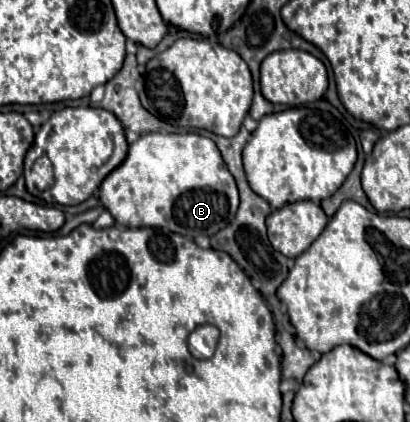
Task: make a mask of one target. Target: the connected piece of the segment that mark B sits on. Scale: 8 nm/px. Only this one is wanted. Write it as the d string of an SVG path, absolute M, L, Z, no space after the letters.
M145 133L129 145L127 157L99 185L99 199L119 225L125 227L167 227L183 237L215 235L227 227L237 213L239 195L233 175L223 163L219 149L209 137L197 133Z

